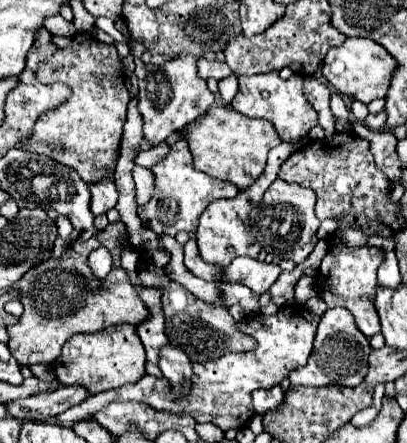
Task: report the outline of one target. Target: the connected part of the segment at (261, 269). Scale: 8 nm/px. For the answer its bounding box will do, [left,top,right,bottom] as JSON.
[223,257,281,295]

